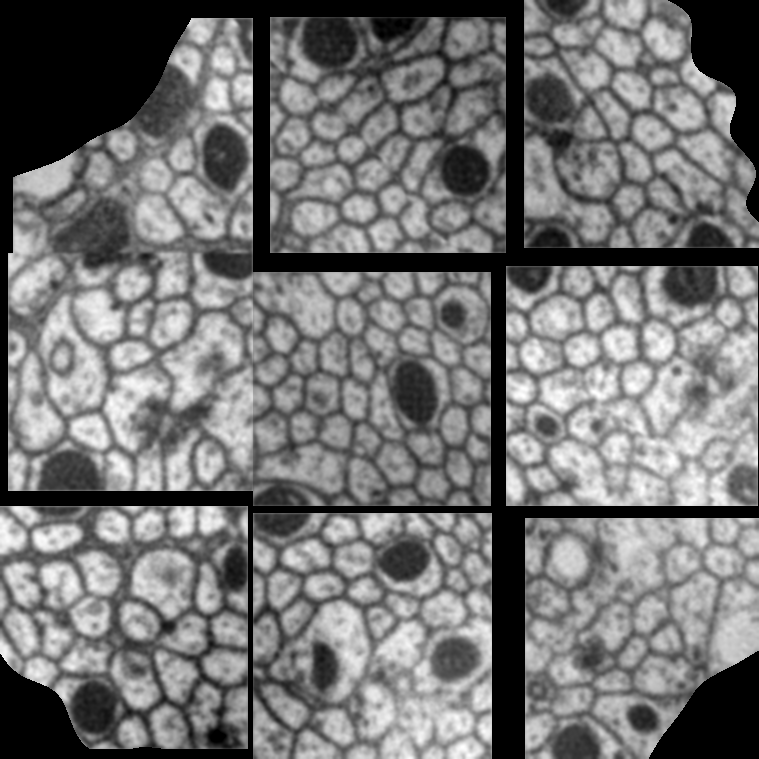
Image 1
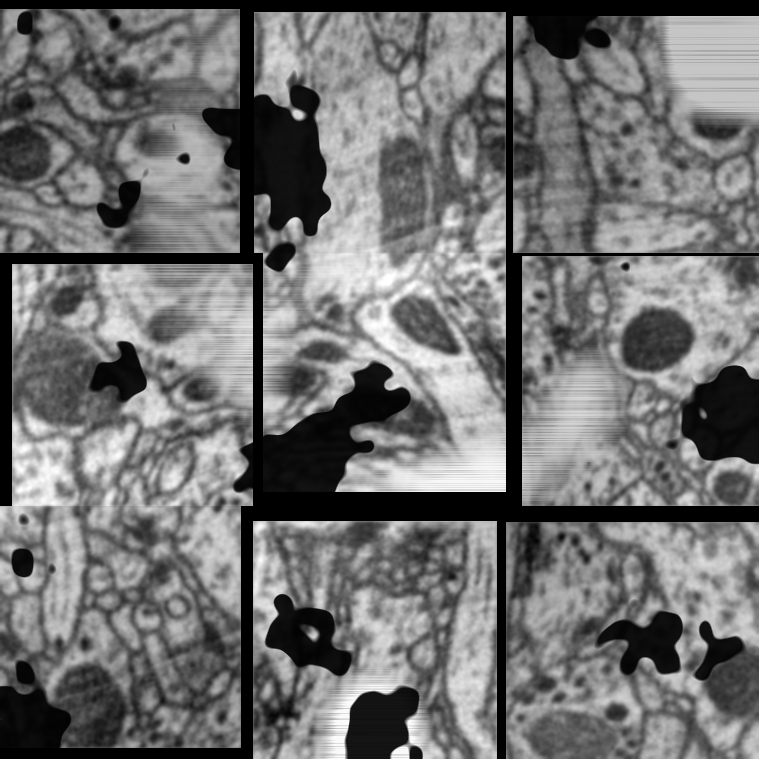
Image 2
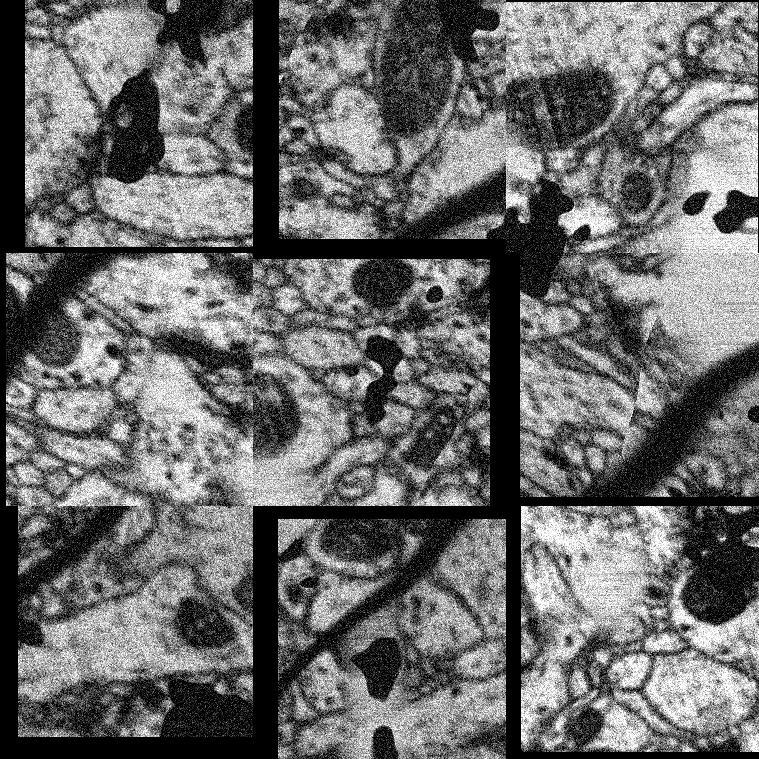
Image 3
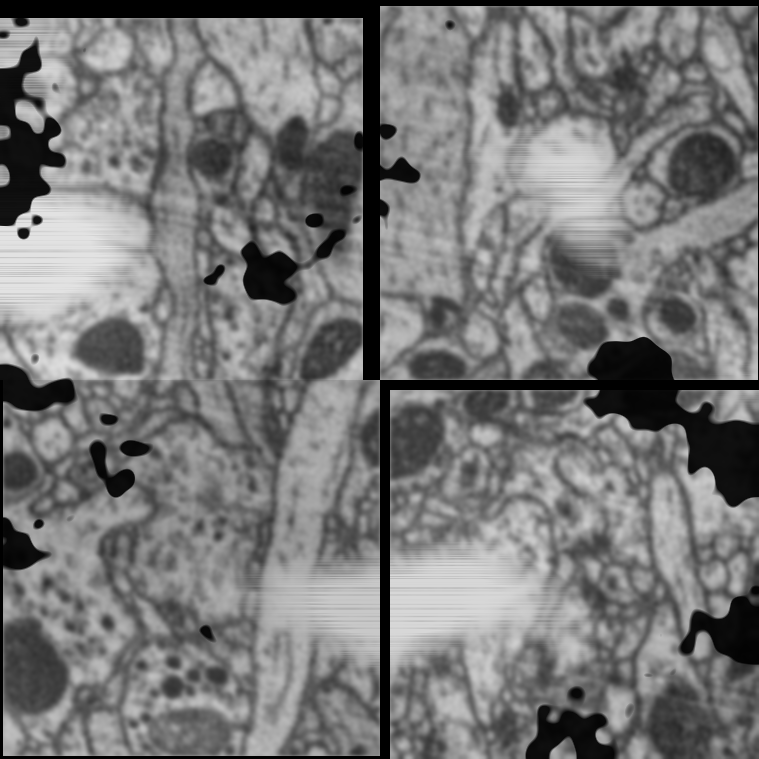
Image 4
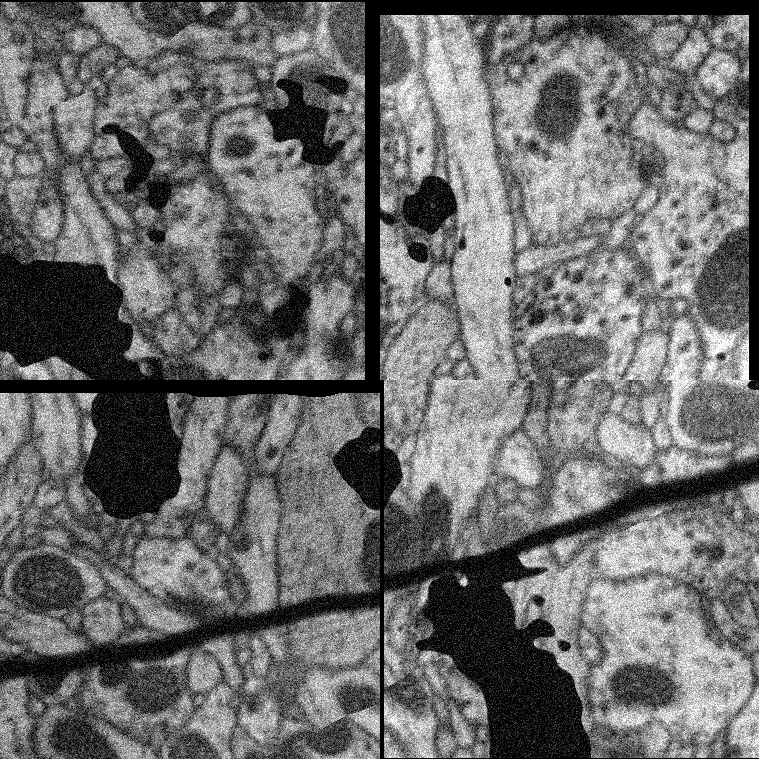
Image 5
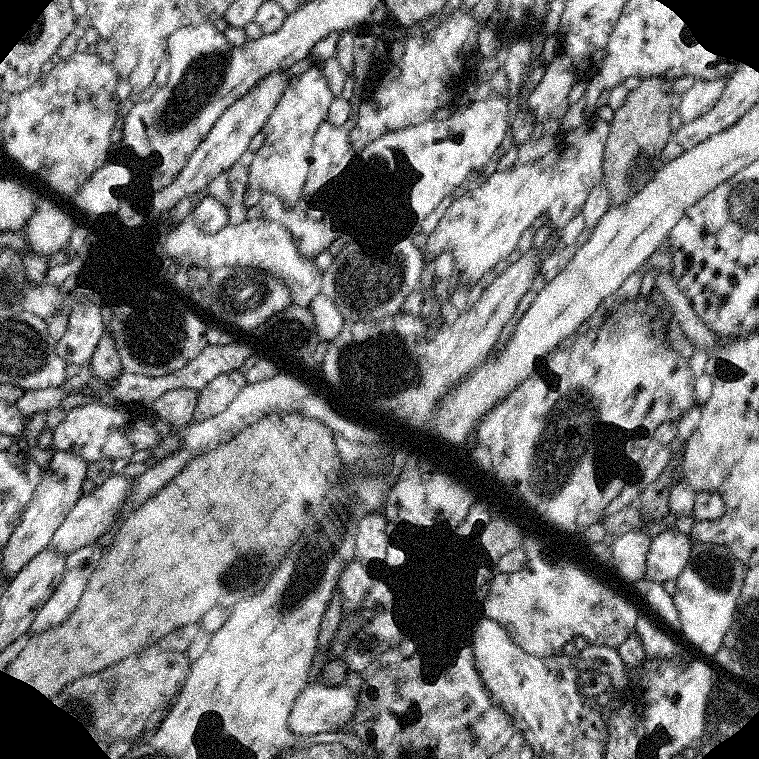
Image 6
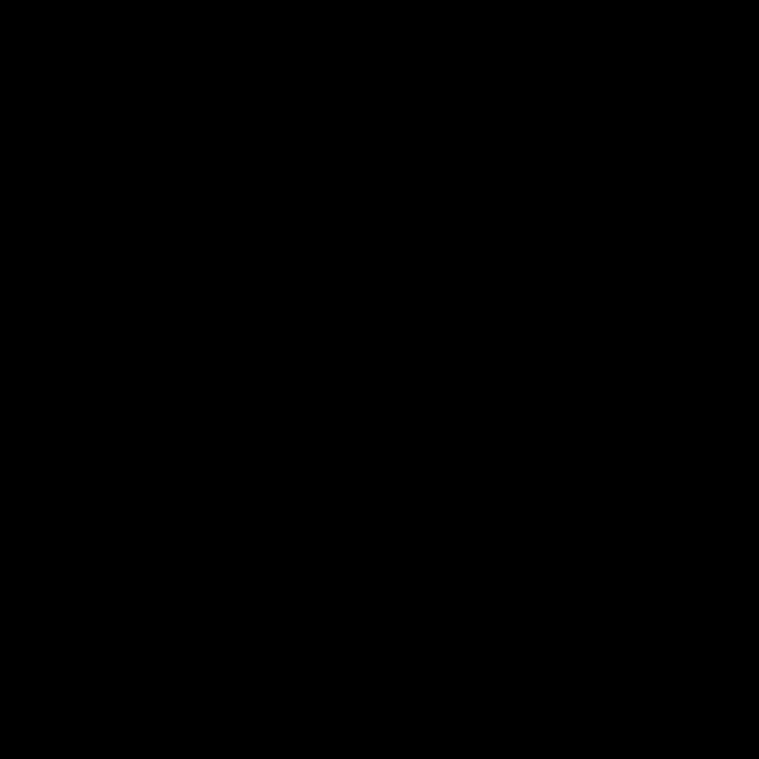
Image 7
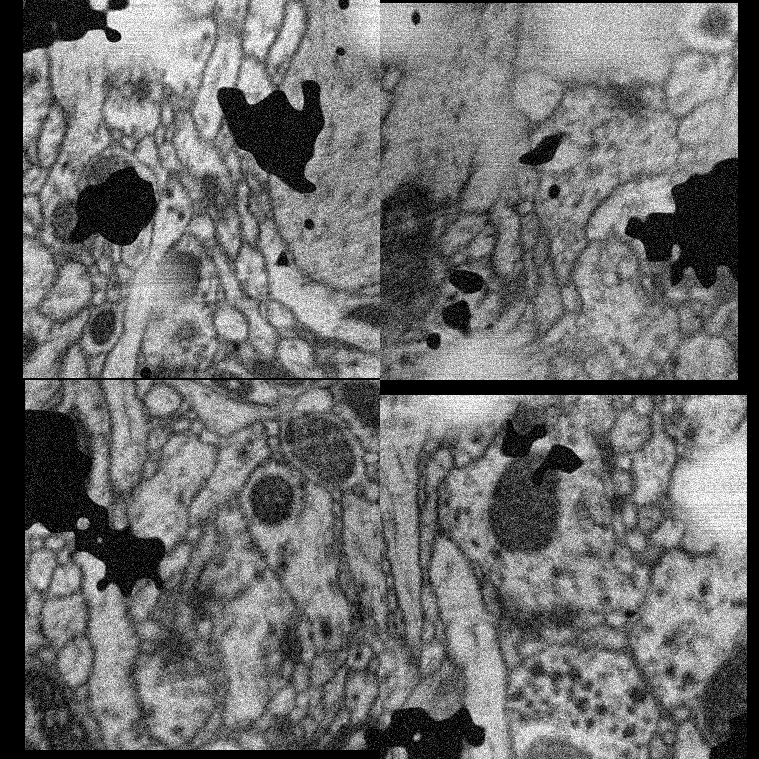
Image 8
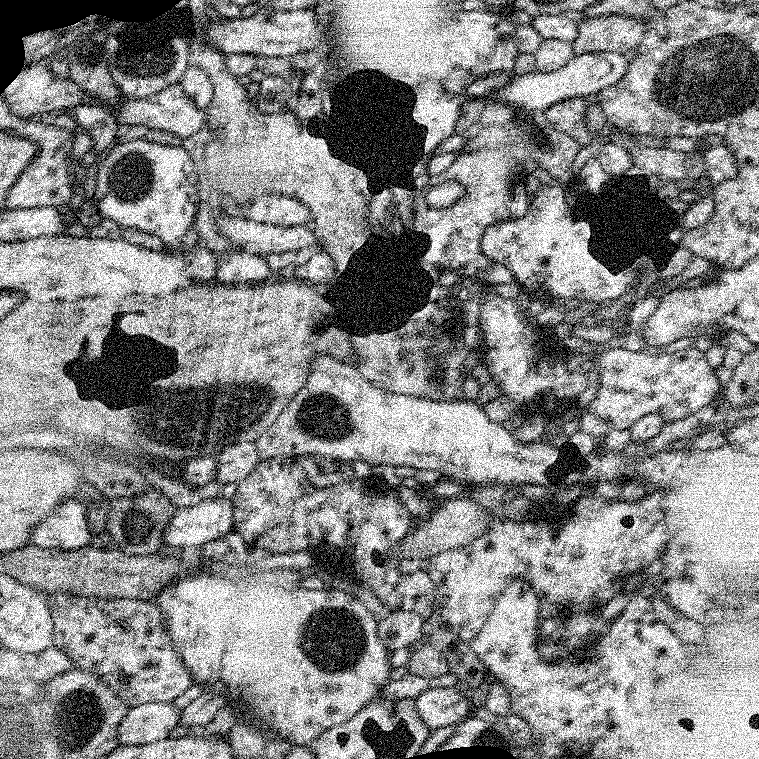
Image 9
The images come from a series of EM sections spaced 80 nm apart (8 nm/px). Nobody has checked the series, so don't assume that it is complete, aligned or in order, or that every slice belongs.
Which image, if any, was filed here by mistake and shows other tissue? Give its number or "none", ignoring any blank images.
1

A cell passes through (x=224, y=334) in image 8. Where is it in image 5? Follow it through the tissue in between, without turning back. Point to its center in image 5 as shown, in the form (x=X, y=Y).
(x=205, y=673)

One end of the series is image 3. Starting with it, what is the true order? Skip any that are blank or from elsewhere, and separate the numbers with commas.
3, 9, 2, 4, 5, 6, 8

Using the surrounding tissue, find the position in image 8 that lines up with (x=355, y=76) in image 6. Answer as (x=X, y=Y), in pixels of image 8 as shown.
(x=185, y=576)

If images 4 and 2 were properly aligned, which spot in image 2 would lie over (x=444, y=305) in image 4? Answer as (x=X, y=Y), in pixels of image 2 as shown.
(x=327, y=298)

